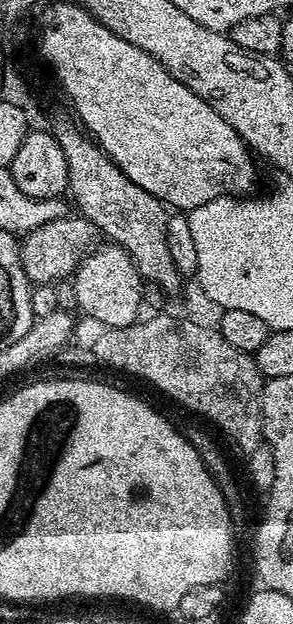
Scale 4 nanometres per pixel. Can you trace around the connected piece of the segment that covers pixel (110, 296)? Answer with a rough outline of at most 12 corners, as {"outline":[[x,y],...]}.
{"outline":[[113,242],[82,257],[74,300],[99,325],[139,319],[144,281]]}

